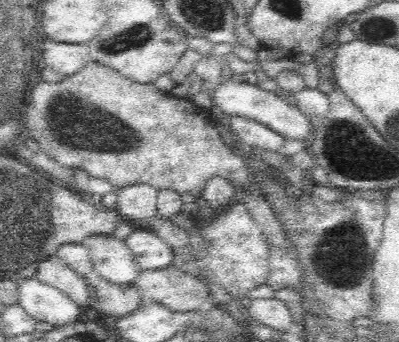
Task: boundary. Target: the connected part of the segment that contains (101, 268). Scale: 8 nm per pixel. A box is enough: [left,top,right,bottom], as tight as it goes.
[84,234,140,285]

